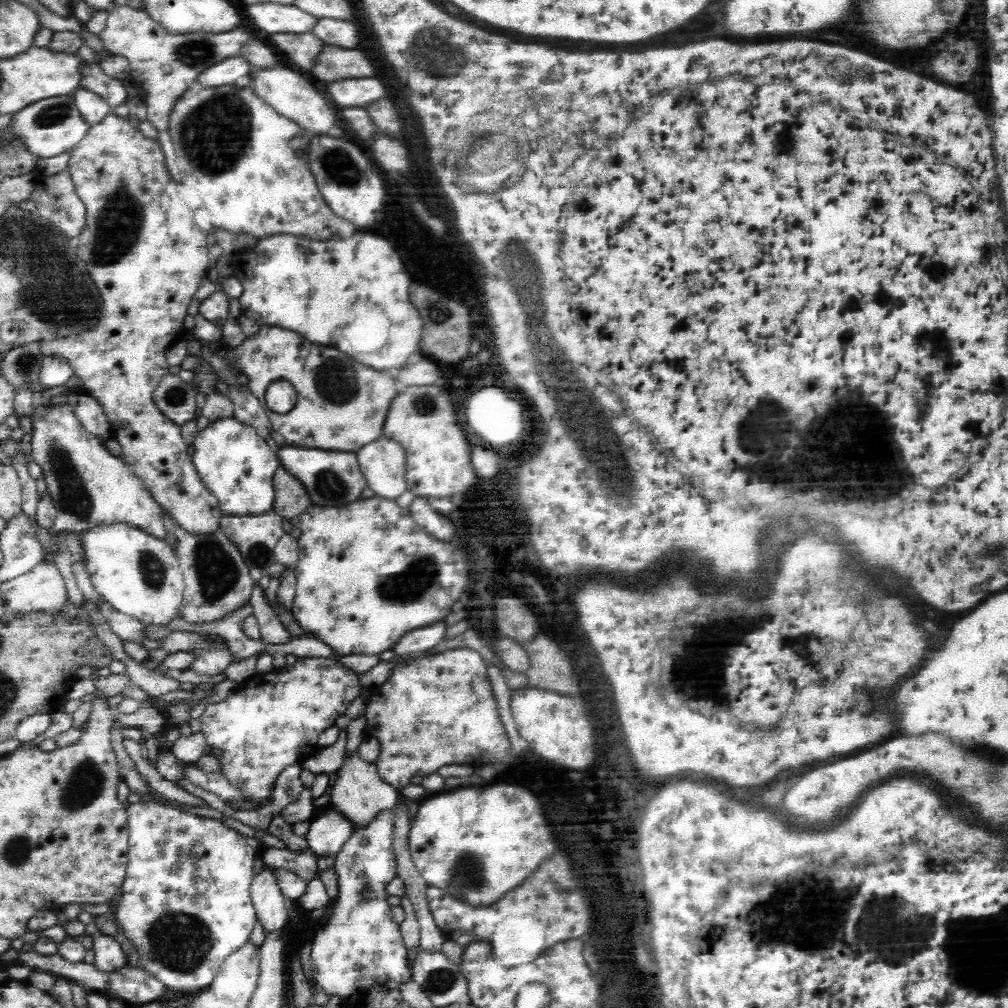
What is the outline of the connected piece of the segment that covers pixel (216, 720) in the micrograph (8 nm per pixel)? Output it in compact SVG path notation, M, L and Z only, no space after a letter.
M324 657L298 658L292 666L287 666L285 671L256 674L246 680L237 690L235 690L234 694L230 695L222 702L208 705L200 717L202 722L201 734L205 736L208 748L222 749L222 751L224 751L222 756L217 757L217 764L219 764L218 771L220 771L220 774L224 775L224 778L228 779L229 786L232 786L233 790L237 790L237 794L239 794L240 798L241 794L244 794L246 798L248 798L248 796L254 796L256 800L260 800L260 798L270 796L270 792L274 789L272 788L272 782L274 782L274 778L277 778L284 768L294 764L295 762L300 763L304 757L308 757L319 750L318 739L320 734L322 734L326 728L330 728L330 726L335 725L334 722L336 722L336 718L338 718L338 716L342 716L342 714L346 712L346 708L350 706L350 702L352 702L352 700L356 700L356 698L360 696L361 691L362 686L360 684L359 674L350 668L346 668L344 664L340 663L340 661L334 661L330 658Z

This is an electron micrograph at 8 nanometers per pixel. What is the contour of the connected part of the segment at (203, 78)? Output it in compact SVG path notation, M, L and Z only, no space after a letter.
M238 56L228 58L223 62L210 66L206 72L198 76L195 87L199 88L216 88L216 86L235 84L241 76L246 76L250 70L250 64L246 59Z

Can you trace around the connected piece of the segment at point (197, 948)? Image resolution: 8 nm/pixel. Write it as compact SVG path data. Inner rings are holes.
M133 803L128 813L128 866L122 896L115 911L126 938L140 955L141 968L172 991L195 995L216 977L222 961L249 941L257 922L249 890L254 880L254 860L265 849L254 837L240 835L218 819L184 814L174 805Z

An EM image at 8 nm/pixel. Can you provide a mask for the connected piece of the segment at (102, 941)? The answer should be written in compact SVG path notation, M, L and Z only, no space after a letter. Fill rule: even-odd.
M100 935L97 939L94 939L93 950L96 955L93 962L94 967L101 972L112 973L129 967L122 946L113 936Z

